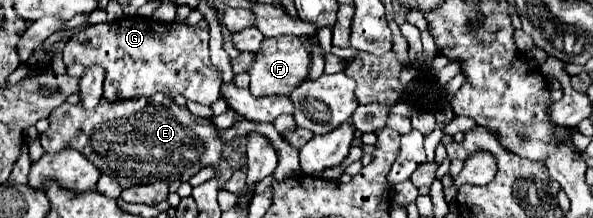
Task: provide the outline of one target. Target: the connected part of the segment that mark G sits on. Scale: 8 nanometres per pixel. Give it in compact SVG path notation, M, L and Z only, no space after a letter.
M124 16L112 24L94 24L86 32L74 36L72 40L66 42L64 46L64 64L80 62L86 68L90 66L102 66L106 70L106 80L104 80L104 94L108 102L118 102L118 100L132 100L132 98L142 98L142 96L154 96L154 94L166 94L168 98L184 96L186 100L212 106L216 100L220 100L220 88L222 88L222 76L220 72L212 66L210 62L210 52L208 52L208 22L200 20L196 26L186 26L186 24L176 24L176 22L156 22L154 18L146 16Z

